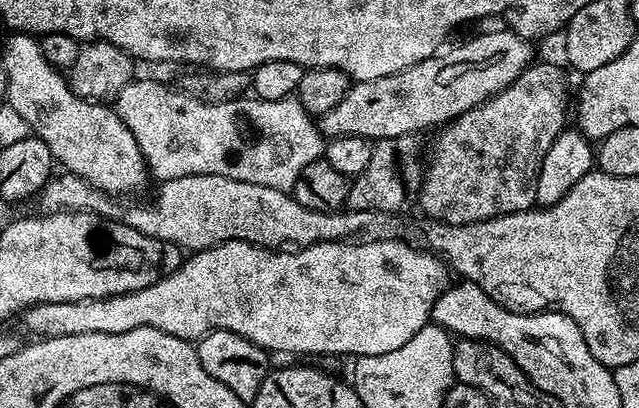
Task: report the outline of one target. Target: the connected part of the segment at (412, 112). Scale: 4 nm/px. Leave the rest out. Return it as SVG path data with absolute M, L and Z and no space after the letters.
M514 29L491 30L452 50L444 49L434 58L413 64L393 76L355 82L345 100L318 119L319 132L327 140L341 136L378 140L402 134L418 135L419 130L427 130L430 126L442 128L497 92L509 88L509 84L532 65L531 46L532 43Z

